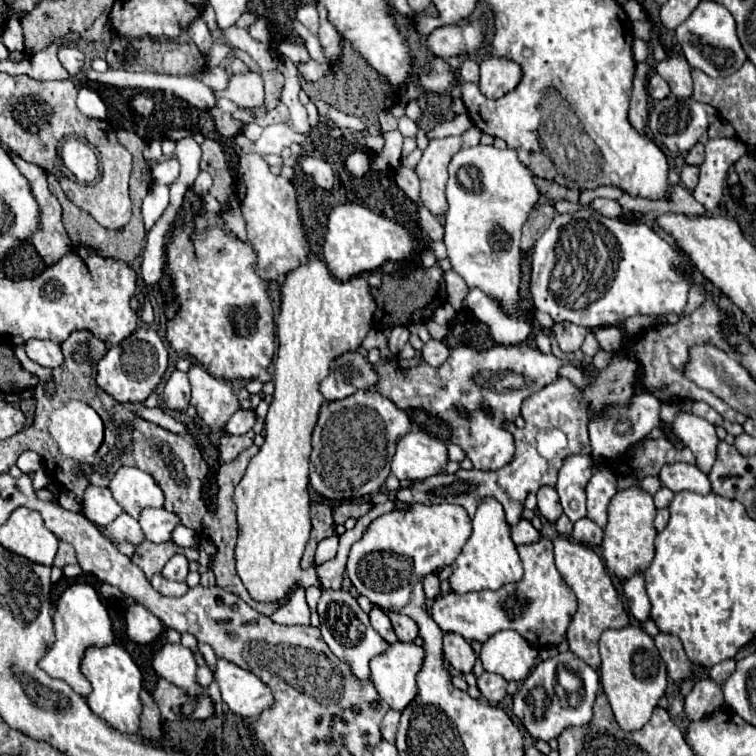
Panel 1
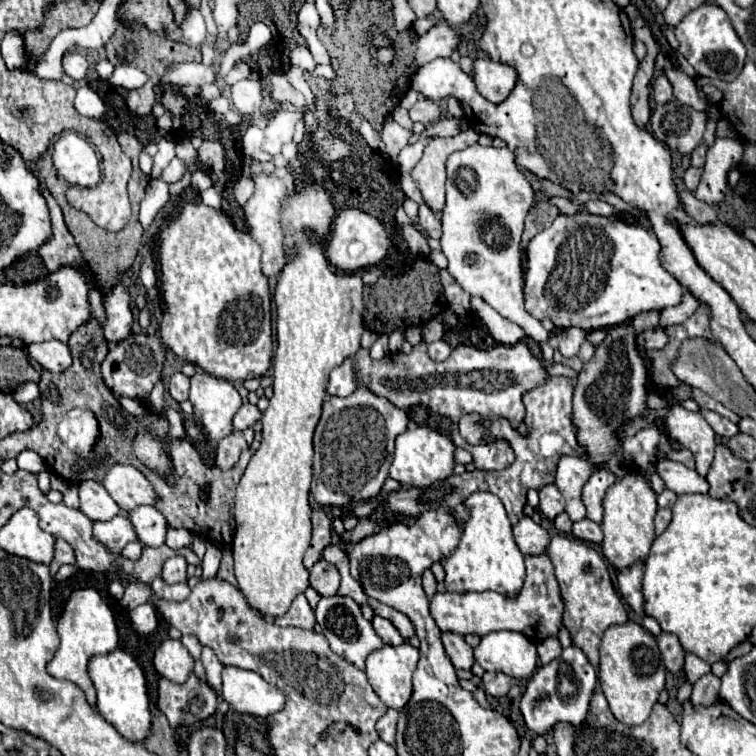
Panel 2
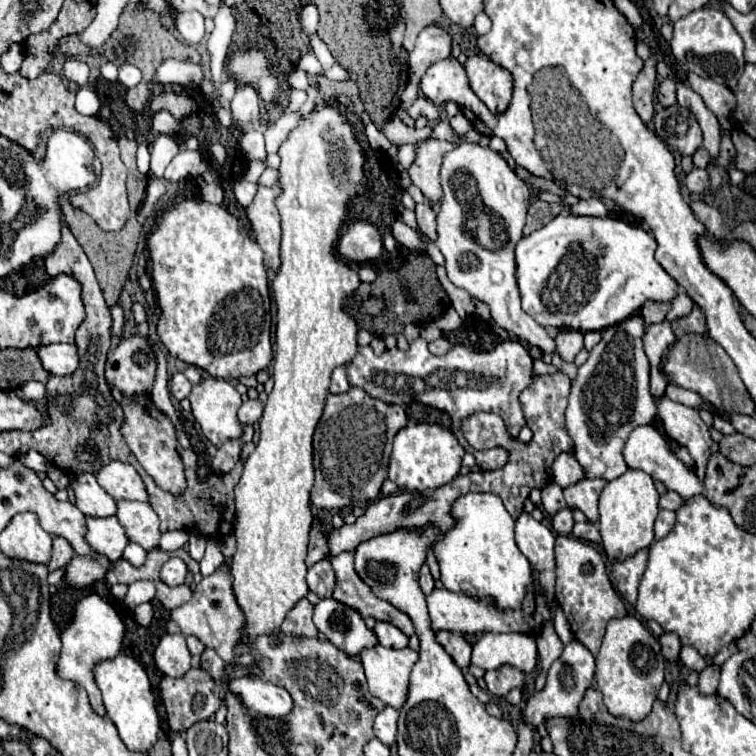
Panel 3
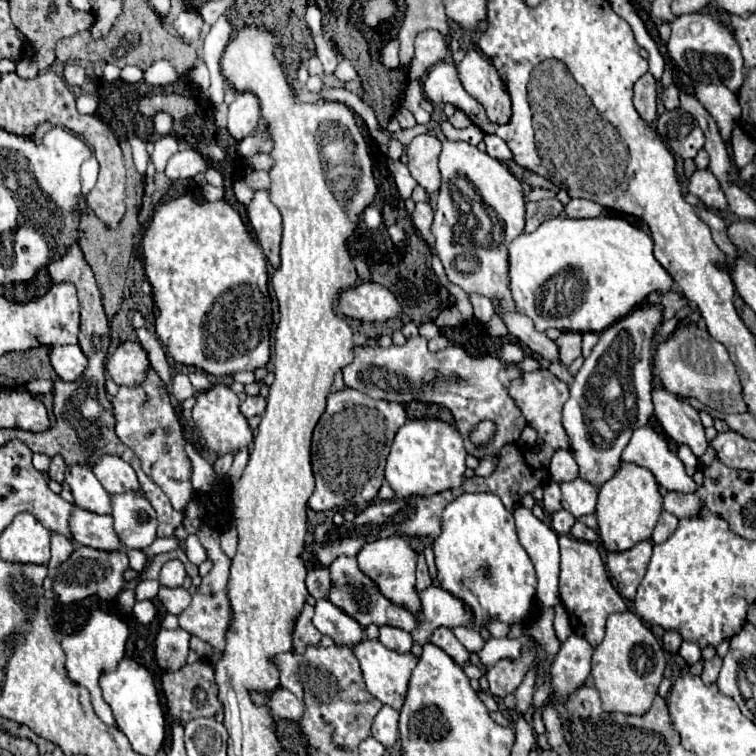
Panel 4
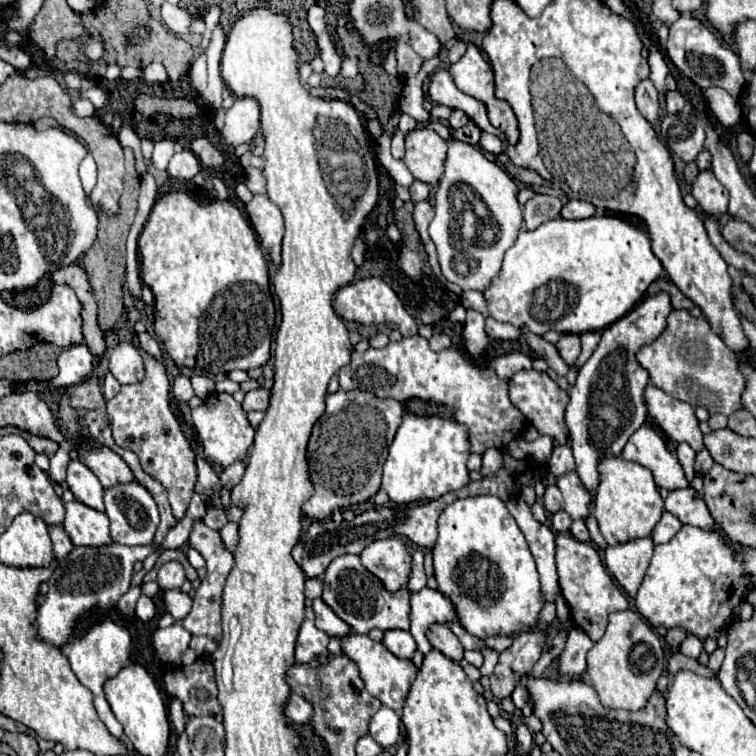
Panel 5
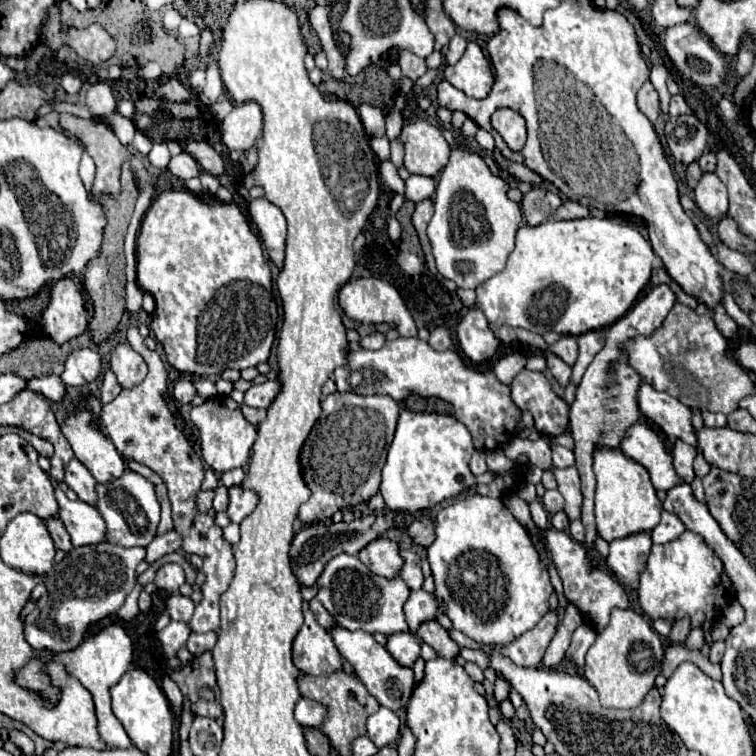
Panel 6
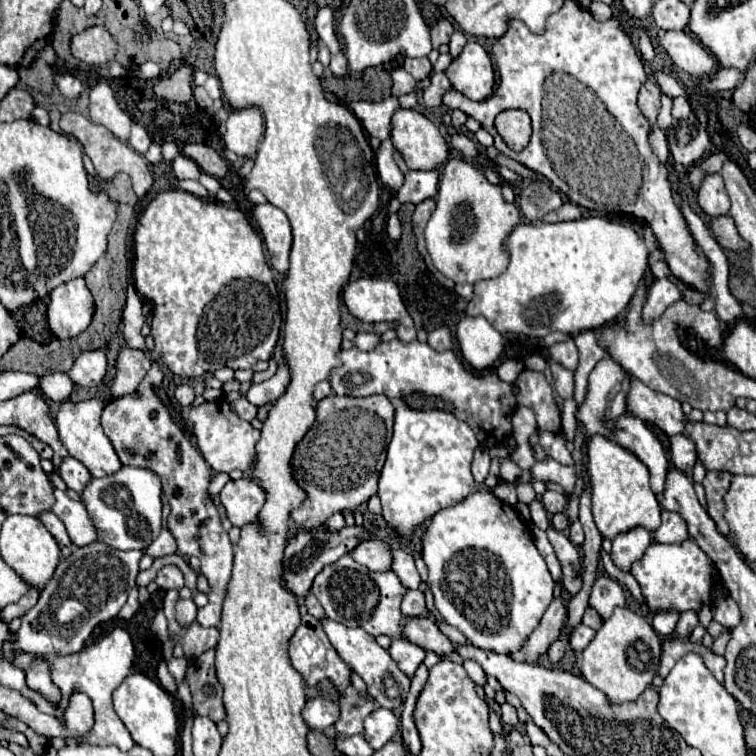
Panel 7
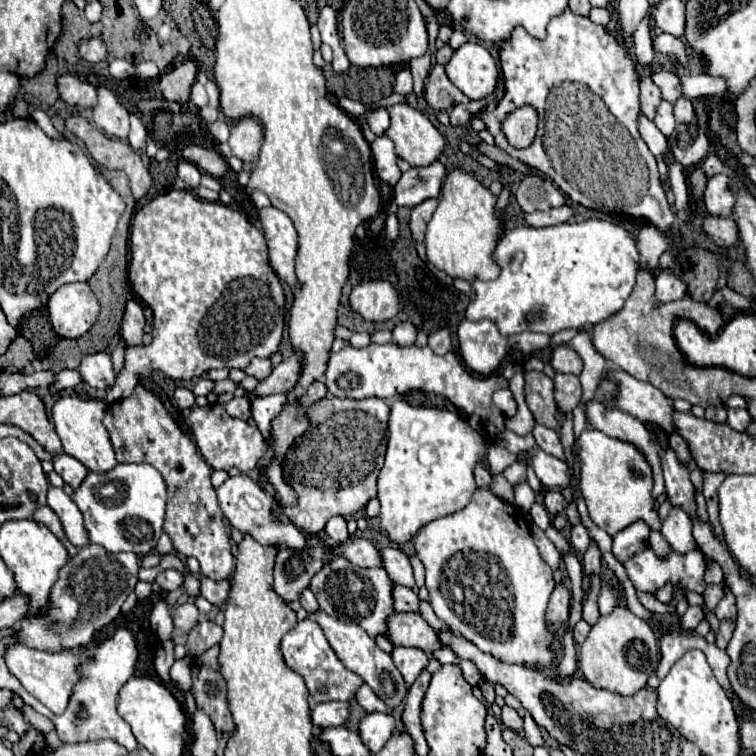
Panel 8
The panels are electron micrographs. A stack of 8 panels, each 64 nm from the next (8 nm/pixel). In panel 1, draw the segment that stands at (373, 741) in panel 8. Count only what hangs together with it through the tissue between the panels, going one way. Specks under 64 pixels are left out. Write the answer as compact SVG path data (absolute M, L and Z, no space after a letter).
M388 710L388 714L382 718L380 722L380 732L382 738L390 744L394 744L396 740L396 730L398 730L398 722L400 722L400 712L398 710Z

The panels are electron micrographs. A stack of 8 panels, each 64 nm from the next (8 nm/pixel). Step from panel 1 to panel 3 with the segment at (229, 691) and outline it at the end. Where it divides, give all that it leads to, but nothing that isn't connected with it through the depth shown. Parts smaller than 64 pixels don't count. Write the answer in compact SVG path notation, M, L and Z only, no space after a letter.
M246 676L228 682L230 690L240 694L246 708L268 718L284 718L292 712L292 696L286 688L266 682L262 676Z

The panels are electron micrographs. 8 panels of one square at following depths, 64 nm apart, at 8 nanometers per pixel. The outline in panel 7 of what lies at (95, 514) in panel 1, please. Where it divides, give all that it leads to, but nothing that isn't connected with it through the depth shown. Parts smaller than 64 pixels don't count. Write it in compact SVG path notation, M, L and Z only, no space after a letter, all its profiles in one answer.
M66 456L66 458L62 460L62 464L58 466L58 472L60 472L62 480L66 482L66 486L72 488L72 490L76 490L76 492L82 492L82 488L84 488L84 486L88 484L88 480L90 480L88 468L86 468L80 460L76 460L76 458L72 458L72 456Z

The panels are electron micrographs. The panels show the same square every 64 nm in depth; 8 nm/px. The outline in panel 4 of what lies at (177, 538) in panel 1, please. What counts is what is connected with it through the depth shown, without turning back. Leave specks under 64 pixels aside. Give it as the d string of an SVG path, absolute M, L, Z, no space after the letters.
M168 536L168 538L156 538L148 548L144 548L144 556L146 558L154 558L156 554L162 554L162 552L170 552L174 548L178 548L180 542L174 538L174 536Z

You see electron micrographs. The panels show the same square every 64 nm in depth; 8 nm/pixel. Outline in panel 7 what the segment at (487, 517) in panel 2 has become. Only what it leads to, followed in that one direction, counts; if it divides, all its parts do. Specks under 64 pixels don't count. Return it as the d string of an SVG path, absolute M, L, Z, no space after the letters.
M476 490L464 502L434 514L422 536L422 558L428 566L428 584L438 614L444 622L458 628L476 648L506 656L518 652L552 602L554 580L534 546L530 528L510 504L498 500L490 490Z

